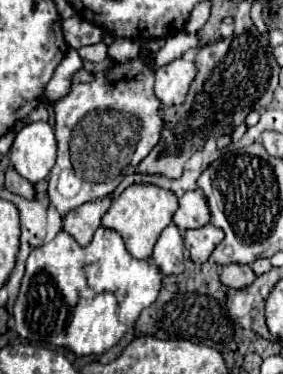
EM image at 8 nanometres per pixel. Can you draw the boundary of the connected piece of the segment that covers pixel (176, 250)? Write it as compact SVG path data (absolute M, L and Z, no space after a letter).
M172 223L168 225L160 239L154 245L154 253L152 253L152 261L154 265L160 269L162 275L178 275L184 271L184 243L182 243L182 233L178 231L178 227Z

